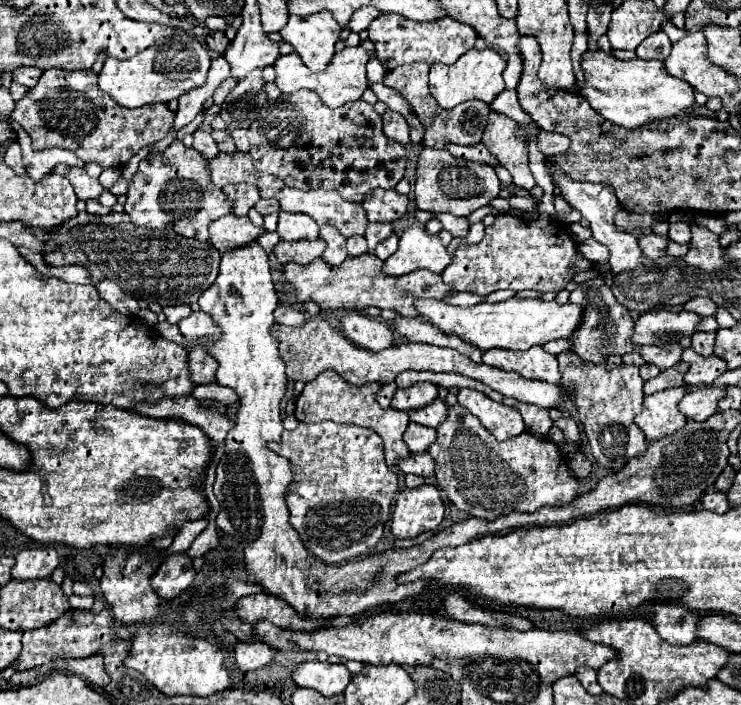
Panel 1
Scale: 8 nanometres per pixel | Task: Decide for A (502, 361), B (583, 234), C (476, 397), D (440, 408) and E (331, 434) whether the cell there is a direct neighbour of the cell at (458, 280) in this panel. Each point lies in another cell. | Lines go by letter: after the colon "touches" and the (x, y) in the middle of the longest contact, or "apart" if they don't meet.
A: apart
B: touches (571, 235)
C: apart
D: apart
E: apart

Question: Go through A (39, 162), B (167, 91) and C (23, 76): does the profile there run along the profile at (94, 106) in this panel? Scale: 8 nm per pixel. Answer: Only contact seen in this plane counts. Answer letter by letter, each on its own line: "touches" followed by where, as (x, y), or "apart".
A: touches (51, 146)
B: touches (121, 104)
C: touches (38, 80)

